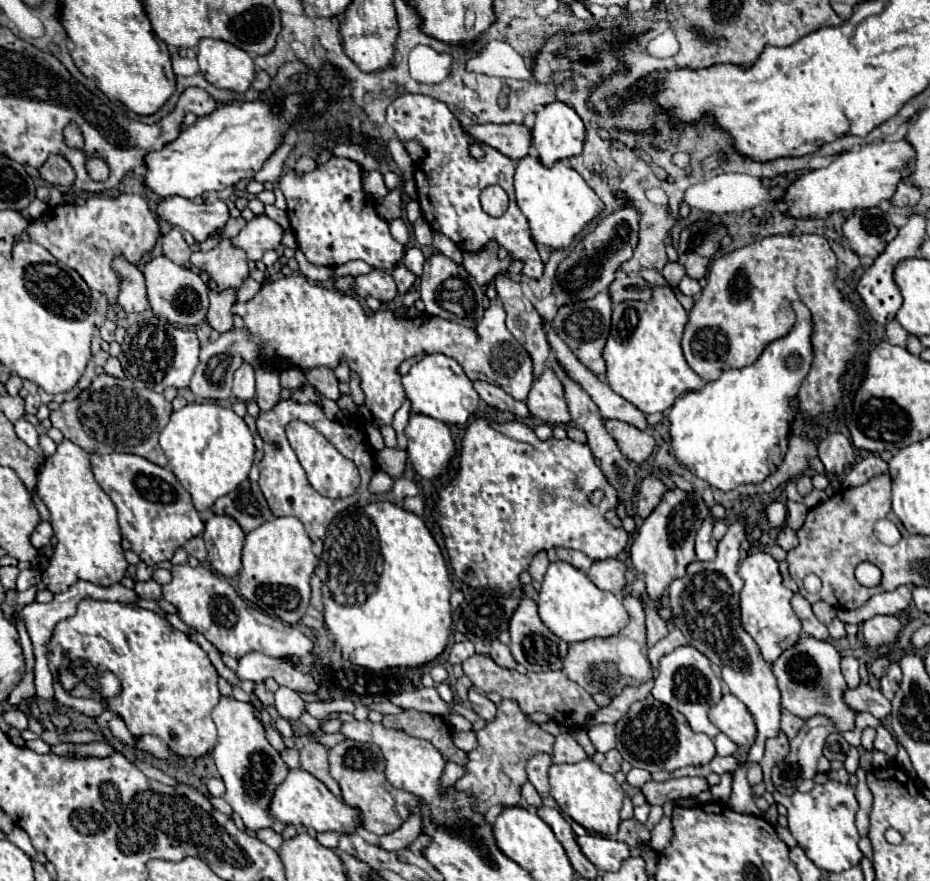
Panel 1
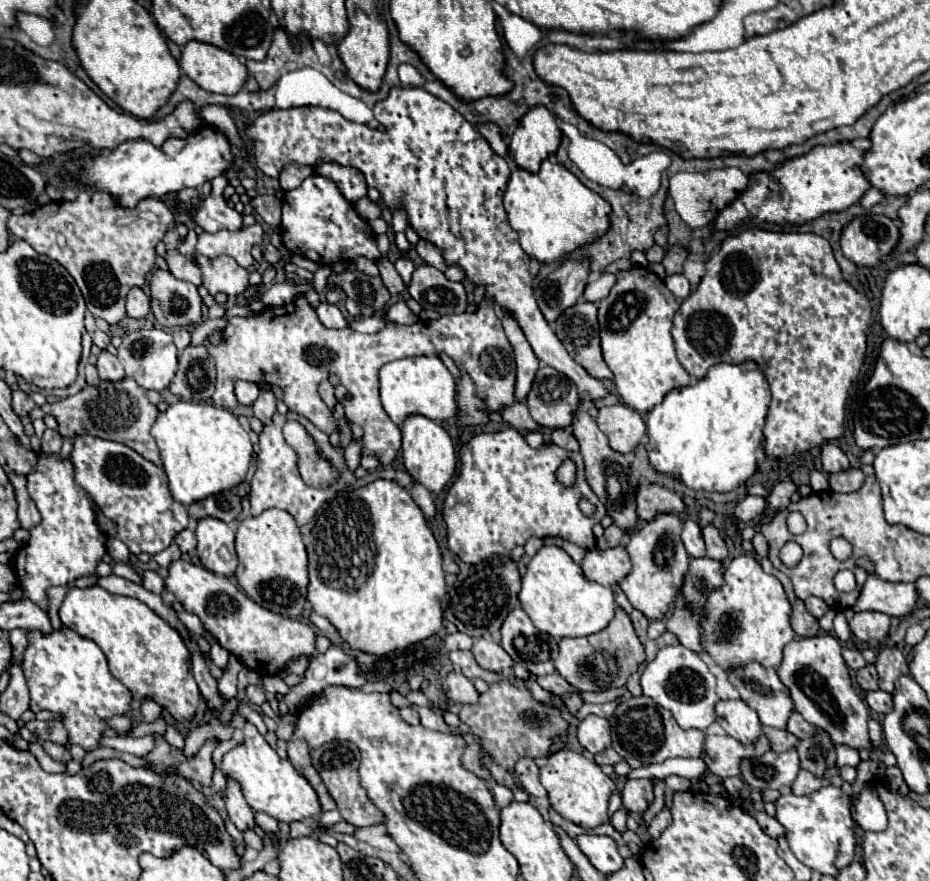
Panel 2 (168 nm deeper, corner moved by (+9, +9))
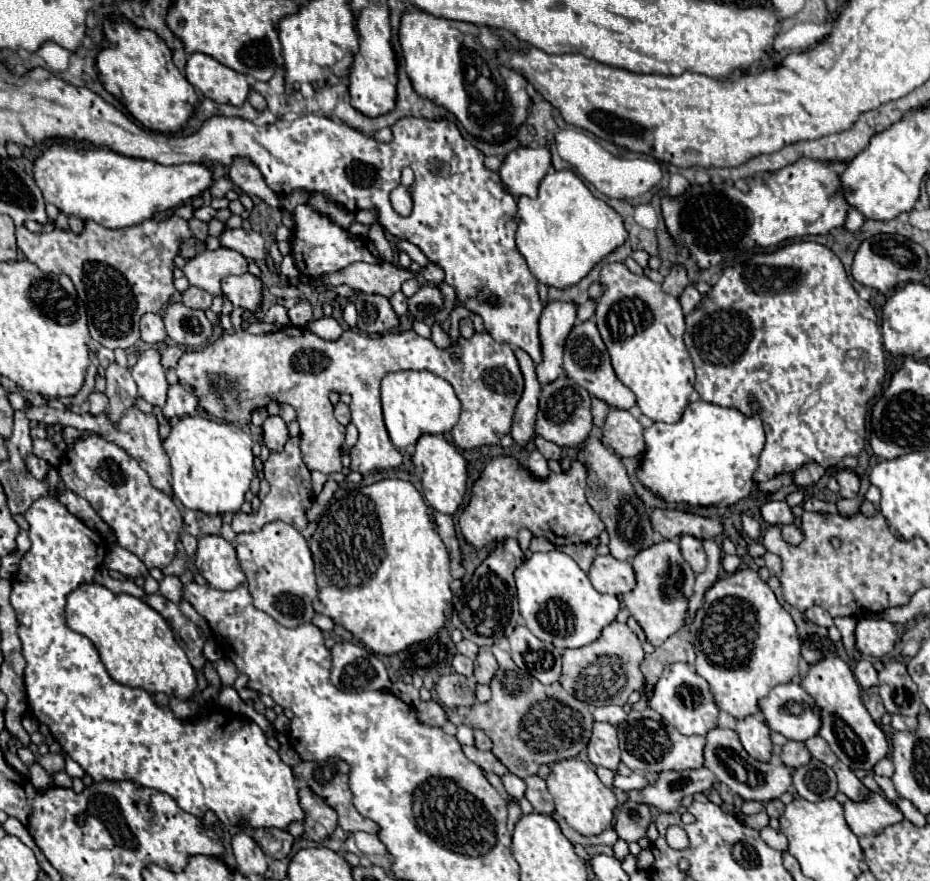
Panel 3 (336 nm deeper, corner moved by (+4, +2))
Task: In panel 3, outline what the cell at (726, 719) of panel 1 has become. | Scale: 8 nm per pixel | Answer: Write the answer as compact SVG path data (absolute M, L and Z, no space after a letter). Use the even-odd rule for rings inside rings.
M746 716L736 720L736 732L740 736L742 746L746 752L762 762L768 762L772 756L772 742L770 742L770 728L764 724L760 716Z

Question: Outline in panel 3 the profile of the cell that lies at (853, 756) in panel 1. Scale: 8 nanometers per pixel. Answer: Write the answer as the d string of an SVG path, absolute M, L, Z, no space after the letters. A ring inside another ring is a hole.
M836 764L834 766L836 770L836 776L838 776L838 788L840 792L844 792L850 800L862 800L866 794L868 794L868 788L852 774L852 770L844 764Z

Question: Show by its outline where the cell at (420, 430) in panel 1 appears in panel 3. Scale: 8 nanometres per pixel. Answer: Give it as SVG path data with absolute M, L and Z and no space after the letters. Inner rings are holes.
M422 434L414 446L412 464L416 466L424 496L428 504L444 514L454 514L462 504L466 492L466 460L464 456L442 436L442 434Z

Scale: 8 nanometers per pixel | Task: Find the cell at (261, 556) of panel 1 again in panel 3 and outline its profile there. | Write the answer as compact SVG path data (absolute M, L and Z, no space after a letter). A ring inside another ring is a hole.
M274 520L258 532L238 534L236 548L240 566L248 578L248 590L258 610L270 614L286 628L296 628L312 620L312 600L318 594L314 560L304 536L294 526Z

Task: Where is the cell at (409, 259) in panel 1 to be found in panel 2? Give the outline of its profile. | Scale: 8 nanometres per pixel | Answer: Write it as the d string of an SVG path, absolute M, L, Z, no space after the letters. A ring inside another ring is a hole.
M397 259L395 261L395 269L397 269L397 273L401 275L401 279L403 279L403 283L405 285L409 285L409 281L411 281L411 275L413 275L413 263L409 261L409 259Z

